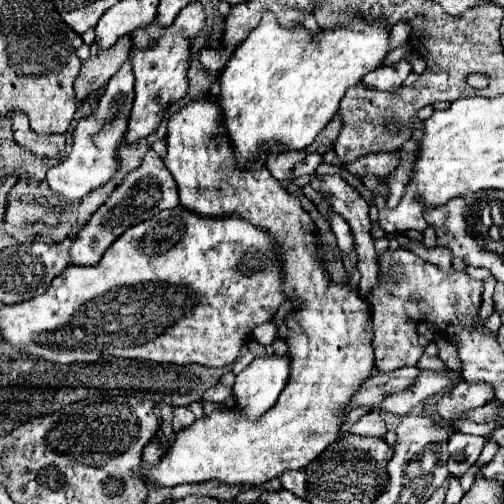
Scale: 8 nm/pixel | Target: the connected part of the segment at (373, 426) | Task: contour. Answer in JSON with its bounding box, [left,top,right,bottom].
[351,411,385,437]

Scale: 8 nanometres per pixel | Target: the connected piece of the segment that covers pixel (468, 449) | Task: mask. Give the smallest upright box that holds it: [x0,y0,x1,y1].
[449,433,485,477]

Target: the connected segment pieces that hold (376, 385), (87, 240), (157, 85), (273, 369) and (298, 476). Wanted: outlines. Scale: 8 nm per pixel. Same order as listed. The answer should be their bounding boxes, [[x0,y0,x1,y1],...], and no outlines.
[[347,367,419,411],[71,151,179,267],[125,1,205,143],[233,353,291,419],[279,471,305,497]]

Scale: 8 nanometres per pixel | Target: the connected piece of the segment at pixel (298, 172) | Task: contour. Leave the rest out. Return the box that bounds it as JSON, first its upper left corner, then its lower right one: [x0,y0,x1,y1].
[293,153,321,177]

